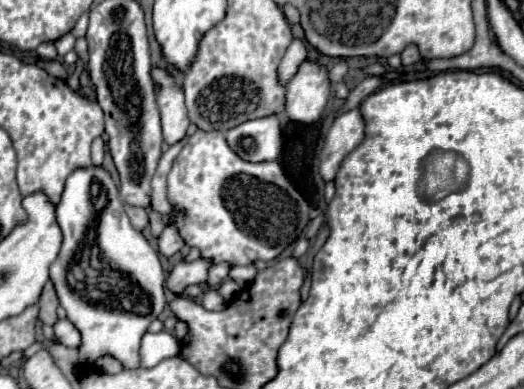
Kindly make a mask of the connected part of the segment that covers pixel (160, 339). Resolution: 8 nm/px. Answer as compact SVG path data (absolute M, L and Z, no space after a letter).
M161 330L157 334L147 332L139 348L139 366L153 368L167 358L179 356L179 352L181 352L181 342L171 332L167 330Z

